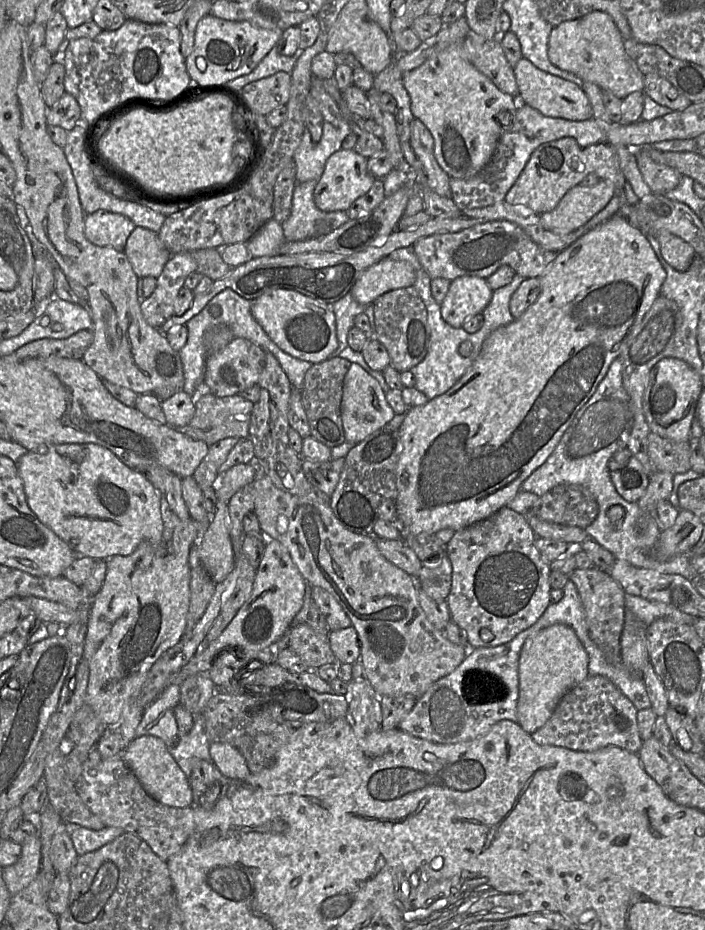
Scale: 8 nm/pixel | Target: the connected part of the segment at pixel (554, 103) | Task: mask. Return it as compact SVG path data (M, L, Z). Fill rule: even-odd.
M523 57L515 66L514 75L519 89L520 103L528 104L548 117L573 121L583 121L593 117L593 108L586 93L575 83L540 70Z

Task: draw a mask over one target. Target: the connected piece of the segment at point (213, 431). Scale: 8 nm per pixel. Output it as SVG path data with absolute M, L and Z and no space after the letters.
M210 393L202 394L194 399L195 413L191 421L181 427L173 427L177 431L195 439L204 441L208 446L228 437L249 437L249 424L254 403L240 394L216 397Z

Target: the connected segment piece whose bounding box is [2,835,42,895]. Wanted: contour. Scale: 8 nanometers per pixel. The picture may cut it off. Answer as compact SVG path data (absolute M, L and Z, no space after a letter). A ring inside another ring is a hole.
M38 835L29 837L22 845L19 860L3 868L2 876L11 895L33 882L41 870L41 841Z

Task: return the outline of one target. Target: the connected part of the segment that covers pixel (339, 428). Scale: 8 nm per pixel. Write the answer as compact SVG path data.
M338 355L313 364L306 372L301 390L301 401L308 418L310 435L329 448L341 445L345 441L345 432L341 418L341 402L344 378L351 362Z

